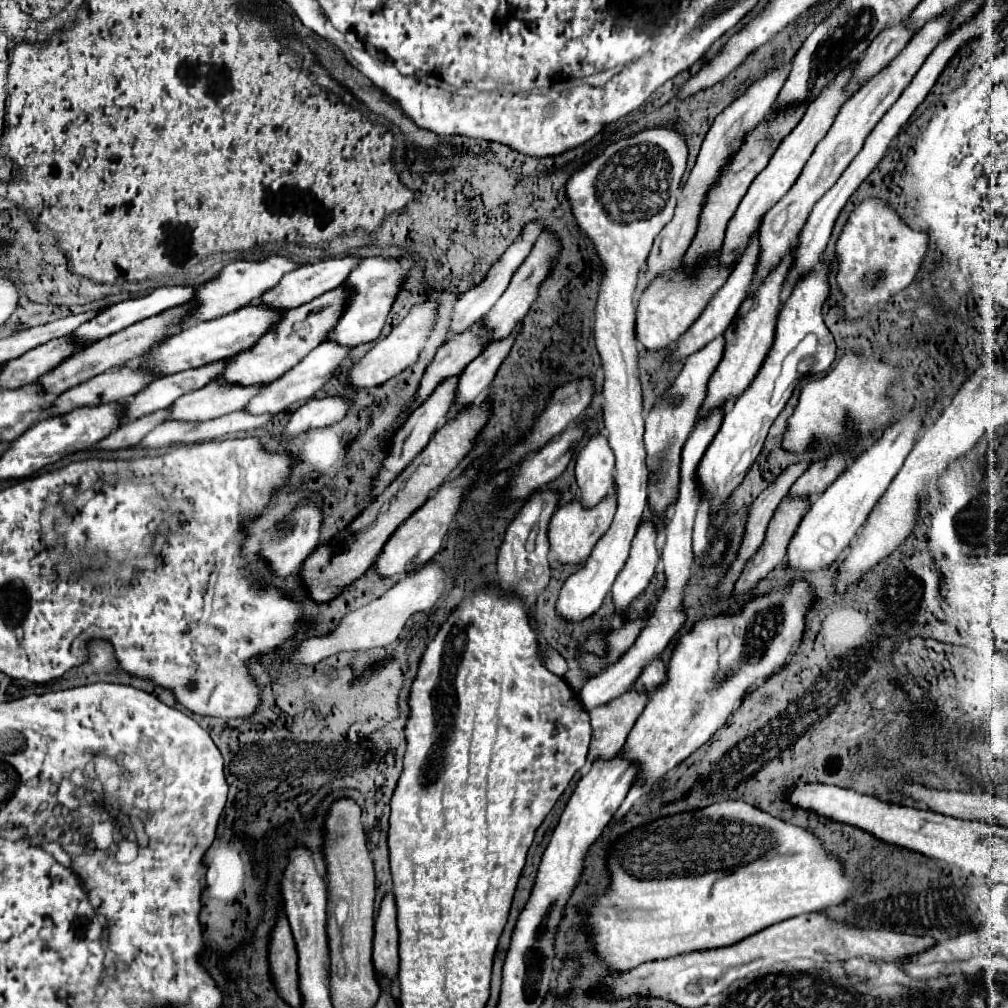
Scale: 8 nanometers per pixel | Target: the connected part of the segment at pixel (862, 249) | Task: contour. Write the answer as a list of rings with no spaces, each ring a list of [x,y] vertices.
[[[865,199],[851,215],[837,241],[837,283],[845,295],[843,307],[849,319],[861,317],[879,301],[905,289],[927,251],[927,235],[909,229],[881,199]]]

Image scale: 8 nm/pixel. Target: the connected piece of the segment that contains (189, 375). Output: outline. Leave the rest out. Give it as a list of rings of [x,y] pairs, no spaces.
[[[217,359],[213,363],[205,363],[205,367],[195,367],[189,371],[181,371],[177,375],[167,375],[157,379],[155,383],[147,385],[143,391],[139,391],[129,399],[127,419],[137,419],[141,415],[165,409],[173,403],[173,399],[179,399],[189,391],[205,387],[207,383],[213,381],[213,375],[221,371],[221,363],[225,363],[225,359]]]

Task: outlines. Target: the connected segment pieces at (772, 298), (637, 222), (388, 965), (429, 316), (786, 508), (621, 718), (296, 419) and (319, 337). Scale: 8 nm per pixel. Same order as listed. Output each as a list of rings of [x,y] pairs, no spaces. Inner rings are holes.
[[[789,251],[789,255],[785,255],[785,259],[781,261],[781,267],[777,267],[777,271],[773,271],[773,275],[769,275],[769,279],[765,283],[761,283],[761,287],[749,299],[745,299],[741,303],[735,323],[731,323],[725,331],[725,355],[723,355],[721,363],[717,365],[713,379],[709,379],[709,395],[705,397],[705,403],[701,405],[699,417],[705,415],[705,411],[709,411],[709,407],[717,407],[717,403],[725,403],[725,407],[729,403],[733,403],[737,397],[743,395],[743,391],[755,379],[755,375],[761,369],[761,363],[765,361],[765,355],[769,355],[769,347],[773,345],[773,339],[775,339],[775,323],[777,323],[777,315],[781,309],[781,301],[783,301],[785,279],[787,279],[791,267],[793,267],[793,251]]]
[[[645,129],[629,139],[621,139],[613,145],[609,145],[599,157],[595,157],[587,167],[579,169],[571,179],[567,181],[567,195],[573,207],[573,215],[577,225],[585,231],[585,235],[593,241],[597,255],[601,257],[605,265],[605,279],[601,283],[597,309],[595,309],[595,343],[597,351],[601,355],[603,363],[603,375],[605,375],[605,391],[603,395],[603,423],[605,433],[609,439],[609,445],[613,447],[613,453],[617,457],[615,467],[615,483],[617,483],[617,513],[609,527],[609,531],[597,541],[591,557],[585,561],[585,565],[569,575],[569,579],[563,583],[559,599],[557,599],[557,615],[569,623],[581,623],[587,617],[591,617],[603,603],[605,595],[611,591],[611,585],[615,583],[617,575],[625,567],[625,561],[629,557],[631,541],[635,537],[635,531],[641,523],[641,513],[647,505],[647,481],[649,481],[649,469],[645,465],[645,447],[643,447],[643,425],[645,425],[645,413],[641,405],[641,381],[639,381],[639,359],[637,359],[637,339],[635,339],[635,303],[633,303],[633,291],[637,285],[637,273],[639,267],[645,265],[645,259],[649,255],[649,249],[653,245],[655,235],[665,227],[665,223],[671,221],[673,209],[677,203],[677,191],[681,185],[681,177],[685,173],[687,165],[687,145],[681,139],[677,131],[671,129]]]
[[[391,891],[383,897],[381,909],[375,921],[375,939],[373,939],[373,965],[377,973],[387,975],[393,981],[393,997],[399,997],[397,987],[397,905]]]
[[[425,299],[417,305],[413,305],[407,313],[407,317],[397,325],[393,327],[393,331],[381,339],[353,369],[351,369],[351,375],[347,379],[347,383],[351,385],[357,385],[357,387],[373,387],[373,385],[381,385],[385,383],[385,379],[389,377],[395,377],[399,375],[401,371],[413,367],[419,359],[419,353],[425,349],[429,337],[431,337],[431,331],[435,327],[435,321],[437,321],[437,311],[439,311],[439,299]]]
[[[785,497],[785,499],[781,501],[781,505],[777,507],[773,519],[769,521],[769,527],[767,527],[767,535],[765,535],[763,545],[759,547],[757,555],[753,555],[753,559],[747,561],[747,565],[745,565],[745,569],[743,569],[741,577],[739,577],[739,581],[735,583],[735,589],[733,589],[733,597],[735,597],[735,599],[753,593],[755,587],[759,585],[759,581],[763,581],[775,567],[779,567],[779,565],[783,563],[783,559],[785,559],[785,555],[787,555],[789,539],[793,537],[793,533],[795,533],[795,529],[797,529],[797,525],[799,525],[799,521],[801,521],[801,517],[803,517],[803,513],[805,513],[807,507],[809,507],[809,503],[807,503],[805,499],[787,499],[787,497]]]
[[[635,689],[613,699],[603,707],[589,711],[591,715],[591,747],[587,755],[587,767],[597,759],[611,759],[623,749],[623,743],[635,725],[635,719],[643,713],[649,695],[639,695]]]
[[[325,397],[325,399],[309,399],[301,409],[297,409],[285,429],[285,435],[299,435],[307,429],[315,427],[329,427],[333,423],[339,423],[349,407],[353,407],[353,401],[347,397]]]
[[[337,287],[335,291],[319,295],[317,299],[287,311],[281,323],[269,333],[265,333],[255,347],[233,355],[233,363],[219,375],[219,379],[223,377],[229,383],[251,385],[261,381],[273,381],[277,379],[277,375],[285,375],[289,367],[295,367],[301,359],[305,359],[305,355],[309,355],[309,351],[313,351],[319,343],[327,341],[327,335],[337,325],[337,319],[341,317],[341,311],[345,309],[347,301],[349,291],[345,291],[345,287]]]

